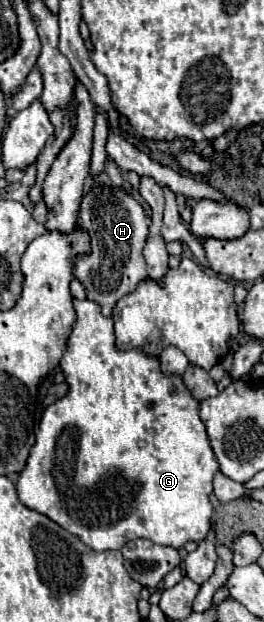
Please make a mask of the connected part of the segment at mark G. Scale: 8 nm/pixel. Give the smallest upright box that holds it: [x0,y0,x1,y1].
[17,299,219,551]

